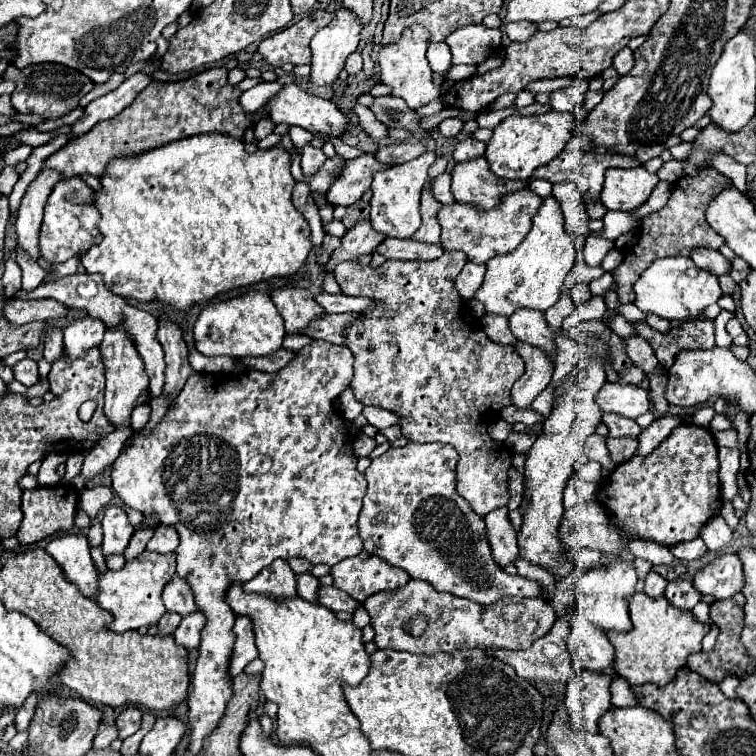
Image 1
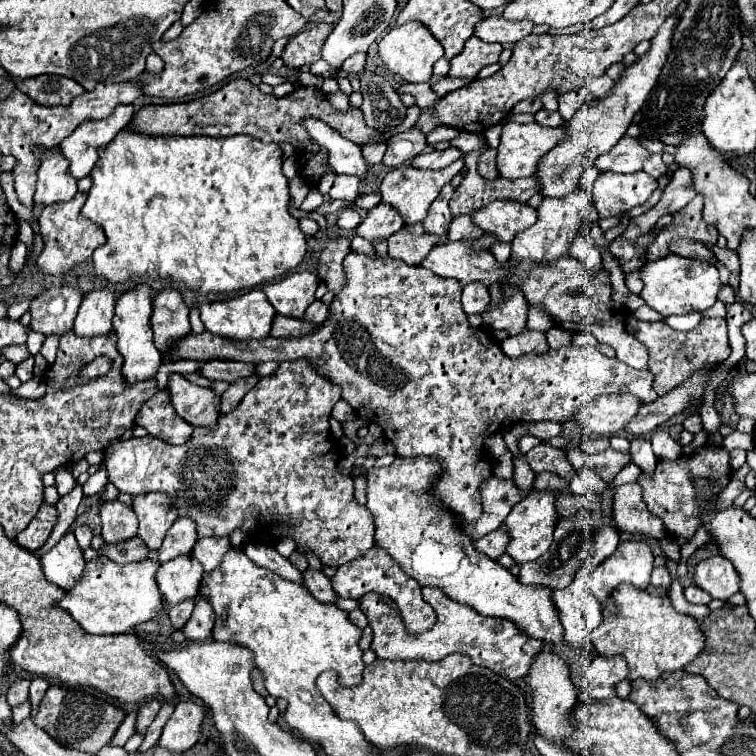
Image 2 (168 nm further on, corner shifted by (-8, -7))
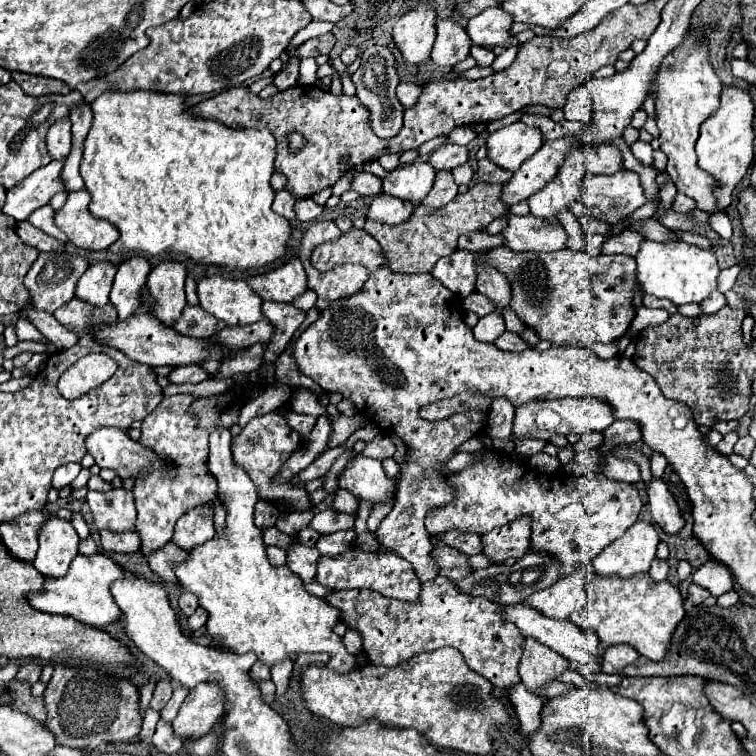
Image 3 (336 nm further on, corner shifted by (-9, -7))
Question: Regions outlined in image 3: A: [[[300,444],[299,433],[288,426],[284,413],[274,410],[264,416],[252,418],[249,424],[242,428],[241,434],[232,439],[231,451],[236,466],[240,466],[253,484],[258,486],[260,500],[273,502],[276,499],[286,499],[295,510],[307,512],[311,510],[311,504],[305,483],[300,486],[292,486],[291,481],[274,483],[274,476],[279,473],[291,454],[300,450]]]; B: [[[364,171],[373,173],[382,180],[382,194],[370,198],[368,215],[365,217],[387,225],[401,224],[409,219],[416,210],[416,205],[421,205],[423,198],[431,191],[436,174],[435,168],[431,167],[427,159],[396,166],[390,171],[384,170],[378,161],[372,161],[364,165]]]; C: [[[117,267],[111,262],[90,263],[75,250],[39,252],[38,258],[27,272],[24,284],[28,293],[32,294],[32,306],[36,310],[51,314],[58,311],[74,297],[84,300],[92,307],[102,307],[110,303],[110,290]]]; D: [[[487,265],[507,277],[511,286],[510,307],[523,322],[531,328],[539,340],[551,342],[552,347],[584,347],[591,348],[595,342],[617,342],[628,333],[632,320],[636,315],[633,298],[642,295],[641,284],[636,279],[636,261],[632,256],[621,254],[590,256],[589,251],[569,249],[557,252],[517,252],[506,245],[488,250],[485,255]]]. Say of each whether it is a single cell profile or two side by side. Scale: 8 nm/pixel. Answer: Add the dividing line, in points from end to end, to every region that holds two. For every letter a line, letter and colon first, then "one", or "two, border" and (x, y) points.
A: one
B: two, border (382, 193), (400, 199), (407, 199), (415, 205)
C: two, border (90, 263), (78, 278), (74, 290), (75, 296)
D: one

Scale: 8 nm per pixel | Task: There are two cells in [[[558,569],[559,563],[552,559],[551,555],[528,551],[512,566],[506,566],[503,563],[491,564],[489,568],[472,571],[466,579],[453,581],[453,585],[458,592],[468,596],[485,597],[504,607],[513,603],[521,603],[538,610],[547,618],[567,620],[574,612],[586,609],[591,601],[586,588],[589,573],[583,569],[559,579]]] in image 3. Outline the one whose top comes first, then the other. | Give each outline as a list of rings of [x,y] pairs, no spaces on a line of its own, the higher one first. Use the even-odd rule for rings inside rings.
[[[528,551],[512,566],[506,566],[503,563],[491,564],[489,568],[472,571],[470,575],[466,576],[466,579],[453,581],[453,585],[462,594],[485,597],[505,607],[505,605],[521,603],[534,592],[539,592],[539,590],[555,584],[559,579],[558,569],[559,563],[552,559],[551,555]]]
[[[586,569],[572,572],[558,579],[549,588],[534,592],[521,604],[538,610],[547,618],[570,619],[570,615],[586,609],[587,604],[591,601],[586,588],[588,578],[589,573]]]

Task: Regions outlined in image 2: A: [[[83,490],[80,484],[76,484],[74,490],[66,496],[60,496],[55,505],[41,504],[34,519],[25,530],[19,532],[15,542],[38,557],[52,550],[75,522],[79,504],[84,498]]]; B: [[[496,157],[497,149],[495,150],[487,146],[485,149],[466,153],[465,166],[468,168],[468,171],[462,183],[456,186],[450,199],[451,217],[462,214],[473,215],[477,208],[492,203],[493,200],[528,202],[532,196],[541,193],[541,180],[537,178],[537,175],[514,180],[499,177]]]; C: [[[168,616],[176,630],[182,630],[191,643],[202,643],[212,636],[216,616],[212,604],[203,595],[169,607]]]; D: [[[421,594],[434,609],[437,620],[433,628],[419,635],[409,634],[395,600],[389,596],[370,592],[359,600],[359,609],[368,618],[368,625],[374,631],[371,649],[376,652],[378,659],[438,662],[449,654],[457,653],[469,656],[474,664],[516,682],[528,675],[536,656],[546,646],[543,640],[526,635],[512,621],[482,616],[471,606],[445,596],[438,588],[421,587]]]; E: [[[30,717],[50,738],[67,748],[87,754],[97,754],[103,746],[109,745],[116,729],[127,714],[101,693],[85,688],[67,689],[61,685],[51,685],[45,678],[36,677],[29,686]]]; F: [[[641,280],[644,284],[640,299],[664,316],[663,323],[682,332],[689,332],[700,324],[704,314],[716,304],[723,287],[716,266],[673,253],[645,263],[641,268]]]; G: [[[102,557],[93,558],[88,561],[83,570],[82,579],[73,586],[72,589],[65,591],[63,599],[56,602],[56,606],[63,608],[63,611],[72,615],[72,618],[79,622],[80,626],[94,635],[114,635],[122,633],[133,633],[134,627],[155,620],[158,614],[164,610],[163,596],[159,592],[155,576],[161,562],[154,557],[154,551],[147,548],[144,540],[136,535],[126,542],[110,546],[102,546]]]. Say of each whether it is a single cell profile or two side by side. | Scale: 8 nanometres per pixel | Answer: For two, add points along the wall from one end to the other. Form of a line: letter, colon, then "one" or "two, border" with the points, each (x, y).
A: two, border (55, 505), (57, 520), (44, 543), (32, 551)
B: two, border (483, 149), (476, 160), (477, 171), (488, 179), (498, 177)
C: two, border (194, 599), (191, 614), (182, 629)
D: one
E: two, border (51, 685), (41, 698), (37, 713), (32, 716)
F: two, border (703, 314), (693, 311), (685, 314), (670, 314), (664, 317)
G: two, border (103, 556), (107, 556), (120, 564), (154, 557)

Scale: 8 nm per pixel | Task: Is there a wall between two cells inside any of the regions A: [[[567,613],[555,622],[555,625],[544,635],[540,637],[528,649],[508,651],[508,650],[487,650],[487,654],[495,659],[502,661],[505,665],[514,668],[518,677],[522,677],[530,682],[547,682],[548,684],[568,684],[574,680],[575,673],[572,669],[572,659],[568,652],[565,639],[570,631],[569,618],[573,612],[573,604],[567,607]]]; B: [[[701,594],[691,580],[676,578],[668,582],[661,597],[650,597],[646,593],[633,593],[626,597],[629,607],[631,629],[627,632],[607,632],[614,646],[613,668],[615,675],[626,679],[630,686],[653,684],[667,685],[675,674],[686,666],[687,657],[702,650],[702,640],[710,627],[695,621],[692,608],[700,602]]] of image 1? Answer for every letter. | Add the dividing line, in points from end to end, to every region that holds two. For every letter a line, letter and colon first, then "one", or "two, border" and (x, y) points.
A: one
B: two, border (663, 593), (673, 606), (690, 611)

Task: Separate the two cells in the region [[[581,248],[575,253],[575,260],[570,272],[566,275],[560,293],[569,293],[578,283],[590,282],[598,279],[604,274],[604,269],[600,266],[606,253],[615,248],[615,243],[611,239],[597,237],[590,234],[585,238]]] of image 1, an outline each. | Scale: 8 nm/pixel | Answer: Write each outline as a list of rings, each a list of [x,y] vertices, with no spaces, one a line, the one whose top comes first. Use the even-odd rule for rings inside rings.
[[[593,234],[585,238],[582,243],[585,243],[584,246],[581,245],[582,253],[584,253],[584,259],[590,267],[600,267],[606,253],[615,248],[615,243],[611,239],[604,239],[604,237],[597,237]]]
[[[579,248],[575,253],[575,260],[570,272],[566,275],[560,293],[569,293],[570,290],[578,283],[590,282],[593,279],[598,279],[604,274],[602,267],[590,267],[584,259],[584,253]]]

